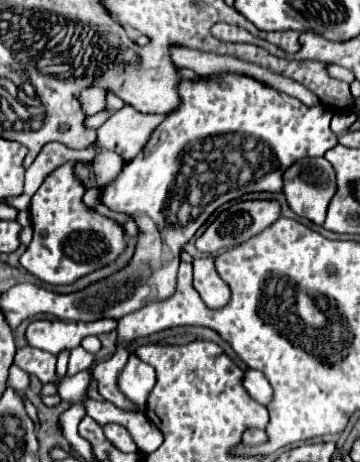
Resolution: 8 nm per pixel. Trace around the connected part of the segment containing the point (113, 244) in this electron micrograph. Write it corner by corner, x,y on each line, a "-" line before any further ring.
74,162
54,170
32,196
30,216
34,236
20,264
38,280
48,284
72,284
78,278
106,266
126,248
124,230
110,218
104,218
82,204
84,186
74,178

